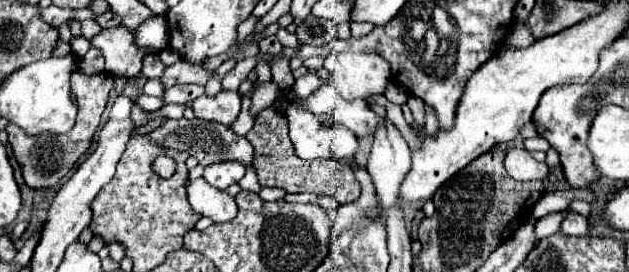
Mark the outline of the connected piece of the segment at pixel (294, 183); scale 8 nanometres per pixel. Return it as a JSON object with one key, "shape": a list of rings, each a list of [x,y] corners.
{"shape":[[[265,108],[257,120],[251,132],[247,134],[247,140],[253,144],[253,166],[259,176],[261,186],[277,186],[285,192],[313,192],[313,194],[327,194],[337,200],[337,204],[355,202],[361,196],[361,186],[353,176],[353,170],[345,160],[301,160],[293,152],[293,144],[287,136],[285,128],[285,116],[279,114],[275,108]]]}

